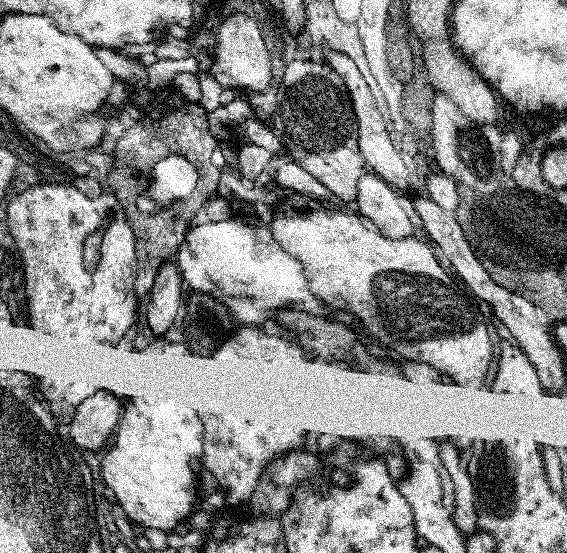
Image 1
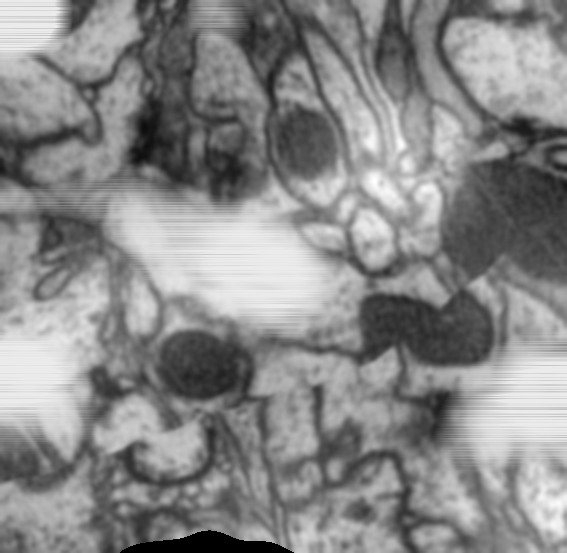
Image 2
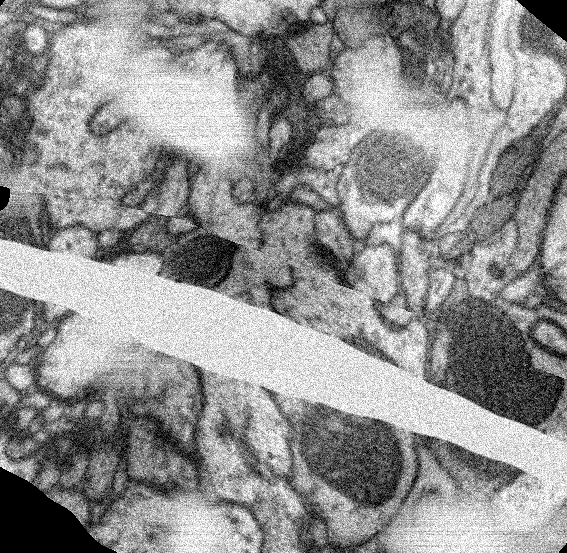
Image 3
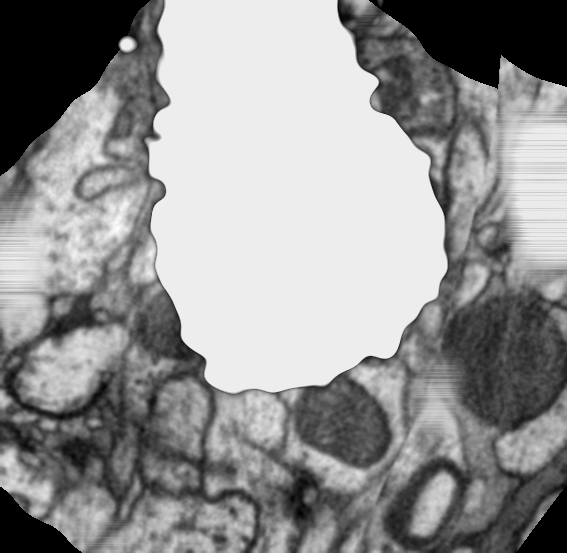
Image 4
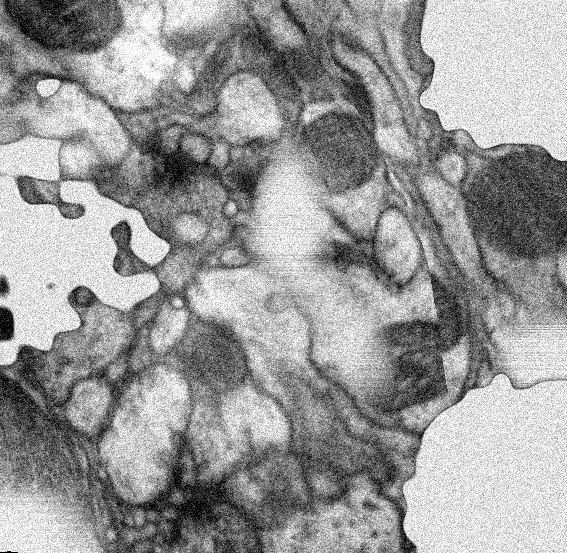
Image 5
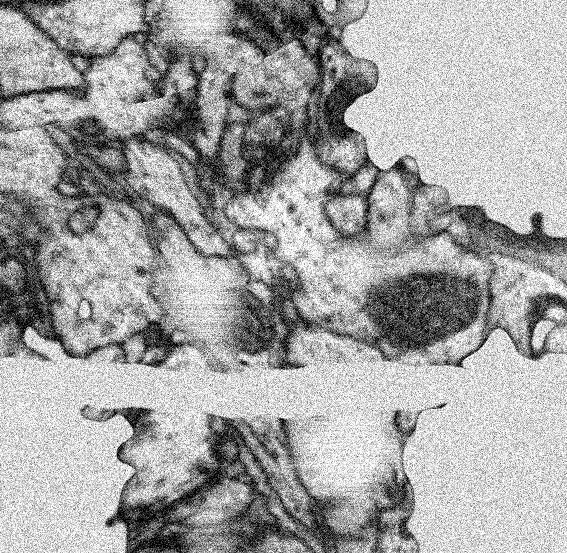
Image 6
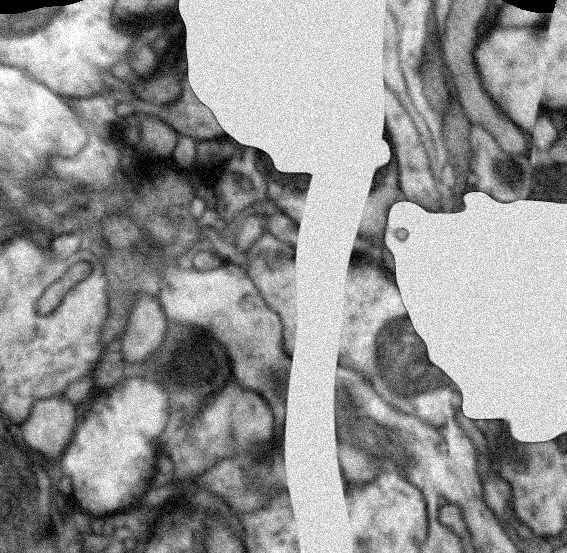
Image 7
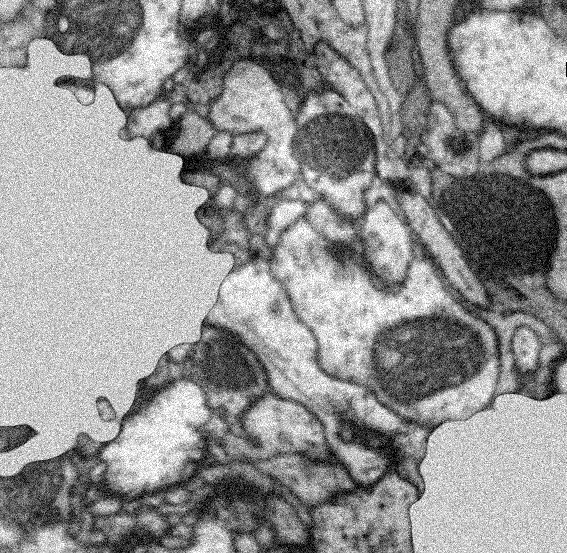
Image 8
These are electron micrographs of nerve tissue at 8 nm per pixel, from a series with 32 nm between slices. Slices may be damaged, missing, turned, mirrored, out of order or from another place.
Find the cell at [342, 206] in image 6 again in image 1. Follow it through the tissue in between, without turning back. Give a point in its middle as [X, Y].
[293, 177]

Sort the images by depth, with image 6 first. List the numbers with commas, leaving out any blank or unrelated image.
6, 2, 4, 3, 8, 7, 5, 1

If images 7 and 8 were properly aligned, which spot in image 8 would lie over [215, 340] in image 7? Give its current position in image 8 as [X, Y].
[243, 348]

